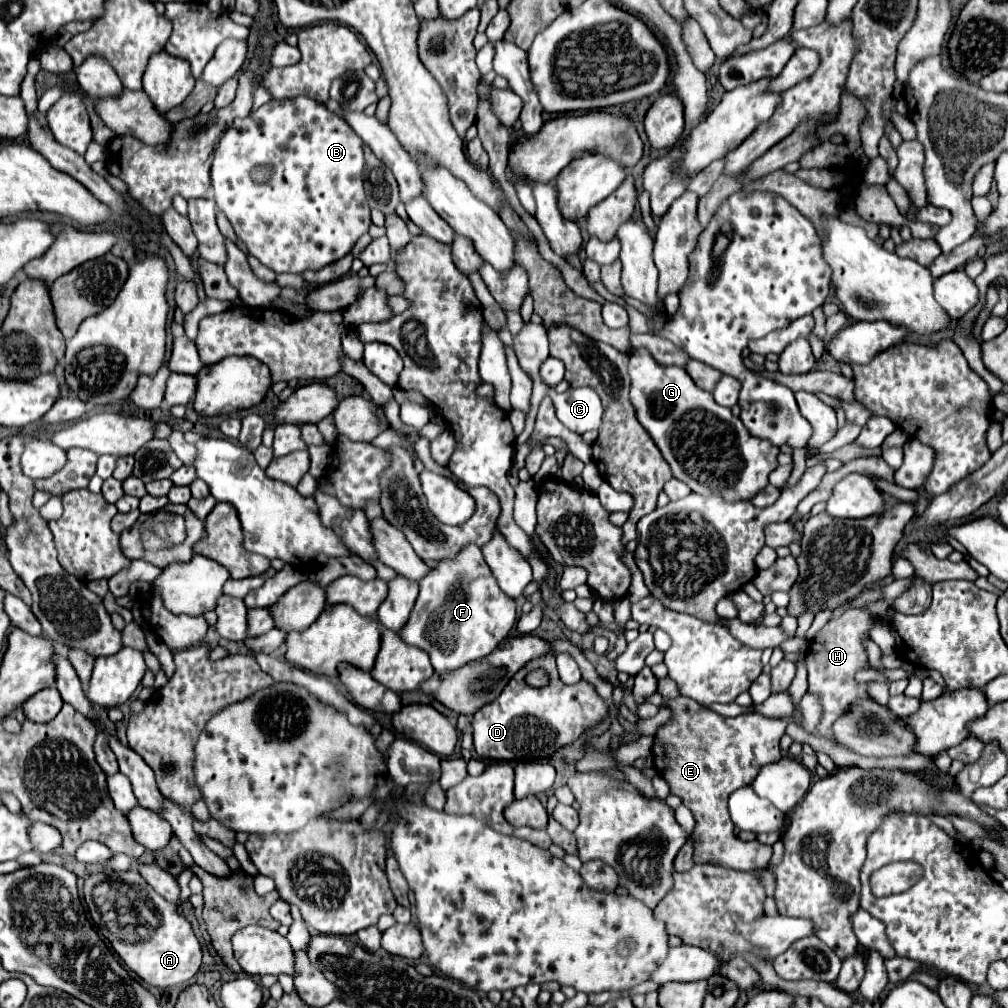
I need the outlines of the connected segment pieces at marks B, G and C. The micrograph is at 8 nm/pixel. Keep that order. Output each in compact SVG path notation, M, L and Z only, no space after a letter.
M292 98L292 100L272 100L264 106L260 106L258 110L254 110L248 118L236 120L236 126L232 126L232 130L228 130L222 140L216 146L216 154L214 154L214 162L212 162L212 172L210 172L210 180L212 180L212 192L214 192L214 202L216 208L226 214L226 218L230 220L238 240L246 246L246 252L250 256L256 256L264 266L272 268L276 274L282 272L294 272L294 274L302 274L304 270L322 270L324 266L344 258L352 246L358 242L358 238L362 234L368 232L372 220L370 220L370 206L366 202L366 194L364 194L364 142L362 138L346 124L344 118L340 118L338 114L330 112L324 104L314 102L312 98Z
M646 350L630 354L630 402L638 422L652 436L672 474L700 494L720 494L728 500L750 500L768 484L768 474L778 468L778 448L748 432L740 418L700 390L680 366L662 366Z
M590 386L568 388L564 394L550 392L558 420L572 432L584 434L598 430L602 424L604 406Z

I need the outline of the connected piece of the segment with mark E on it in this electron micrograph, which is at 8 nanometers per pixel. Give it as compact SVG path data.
M684 696L664 698L662 706L670 708L672 716L654 736L654 768L660 770L662 778L670 786L670 792L676 794L682 804L694 814L696 864L712 862L744 872L766 868L772 858L772 846L760 844L758 840L738 840L732 820L728 818L726 802L734 790L748 786L764 764L778 762L782 758L780 738L786 732L788 718L766 718L762 714L742 714L736 718L726 718Z

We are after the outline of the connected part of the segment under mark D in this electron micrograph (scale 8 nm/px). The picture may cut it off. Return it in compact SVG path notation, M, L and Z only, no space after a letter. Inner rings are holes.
M552 656L538 658L538 662L530 662L524 670L516 672L516 676L508 682L508 686L494 702L486 704L474 714L472 722L474 750L480 758L490 760L524 762L544 758L554 754L560 746L574 742L588 728L602 722L606 714L608 714L606 702L596 694L596 690L588 682L582 680L576 686L566 686L558 678L554 658ZM538 668L546 670L550 678L550 682L542 688L526 684L526 676Z

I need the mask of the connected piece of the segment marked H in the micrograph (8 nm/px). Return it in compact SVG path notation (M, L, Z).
M846 608L838 618L832 618L818 636L810 642L808 650L808 690L820 692L824 718L818 726L818 734L830 736L830 724L860 696L868 696L866 684L858 684L854 674L862 668L868 668L868 656L860 642L862 636L868 636L868 628L872 626L872 616L858 608Z

